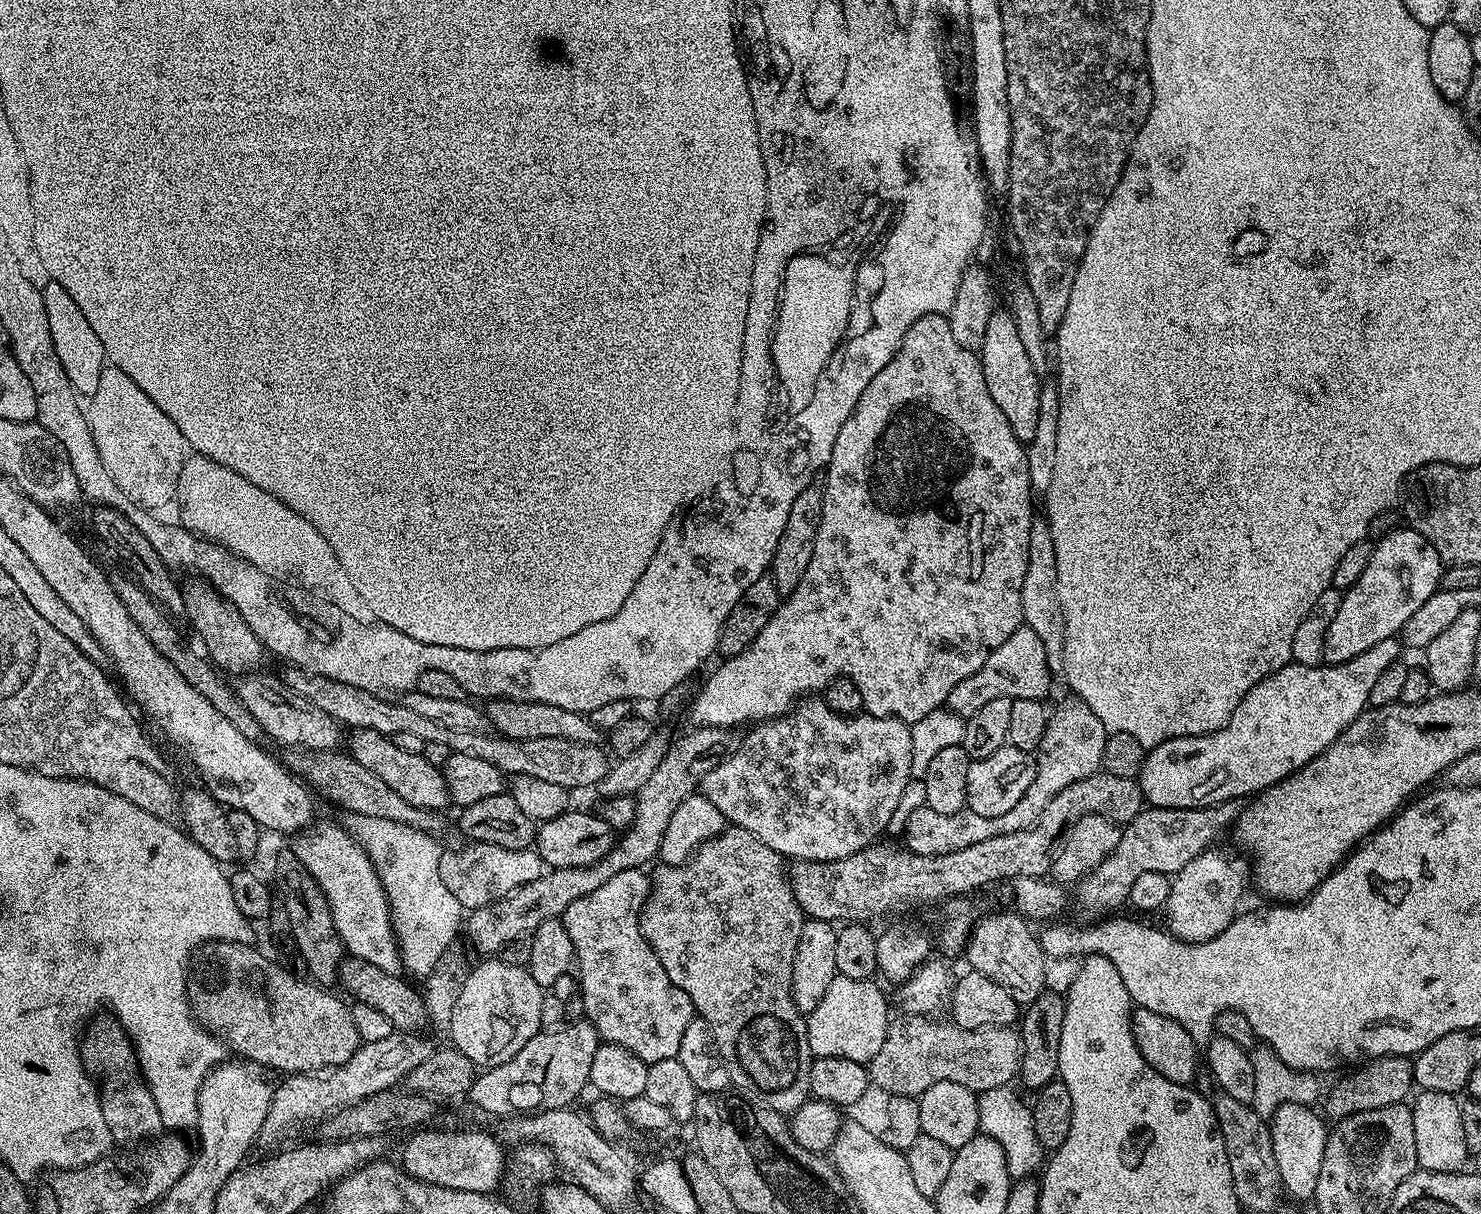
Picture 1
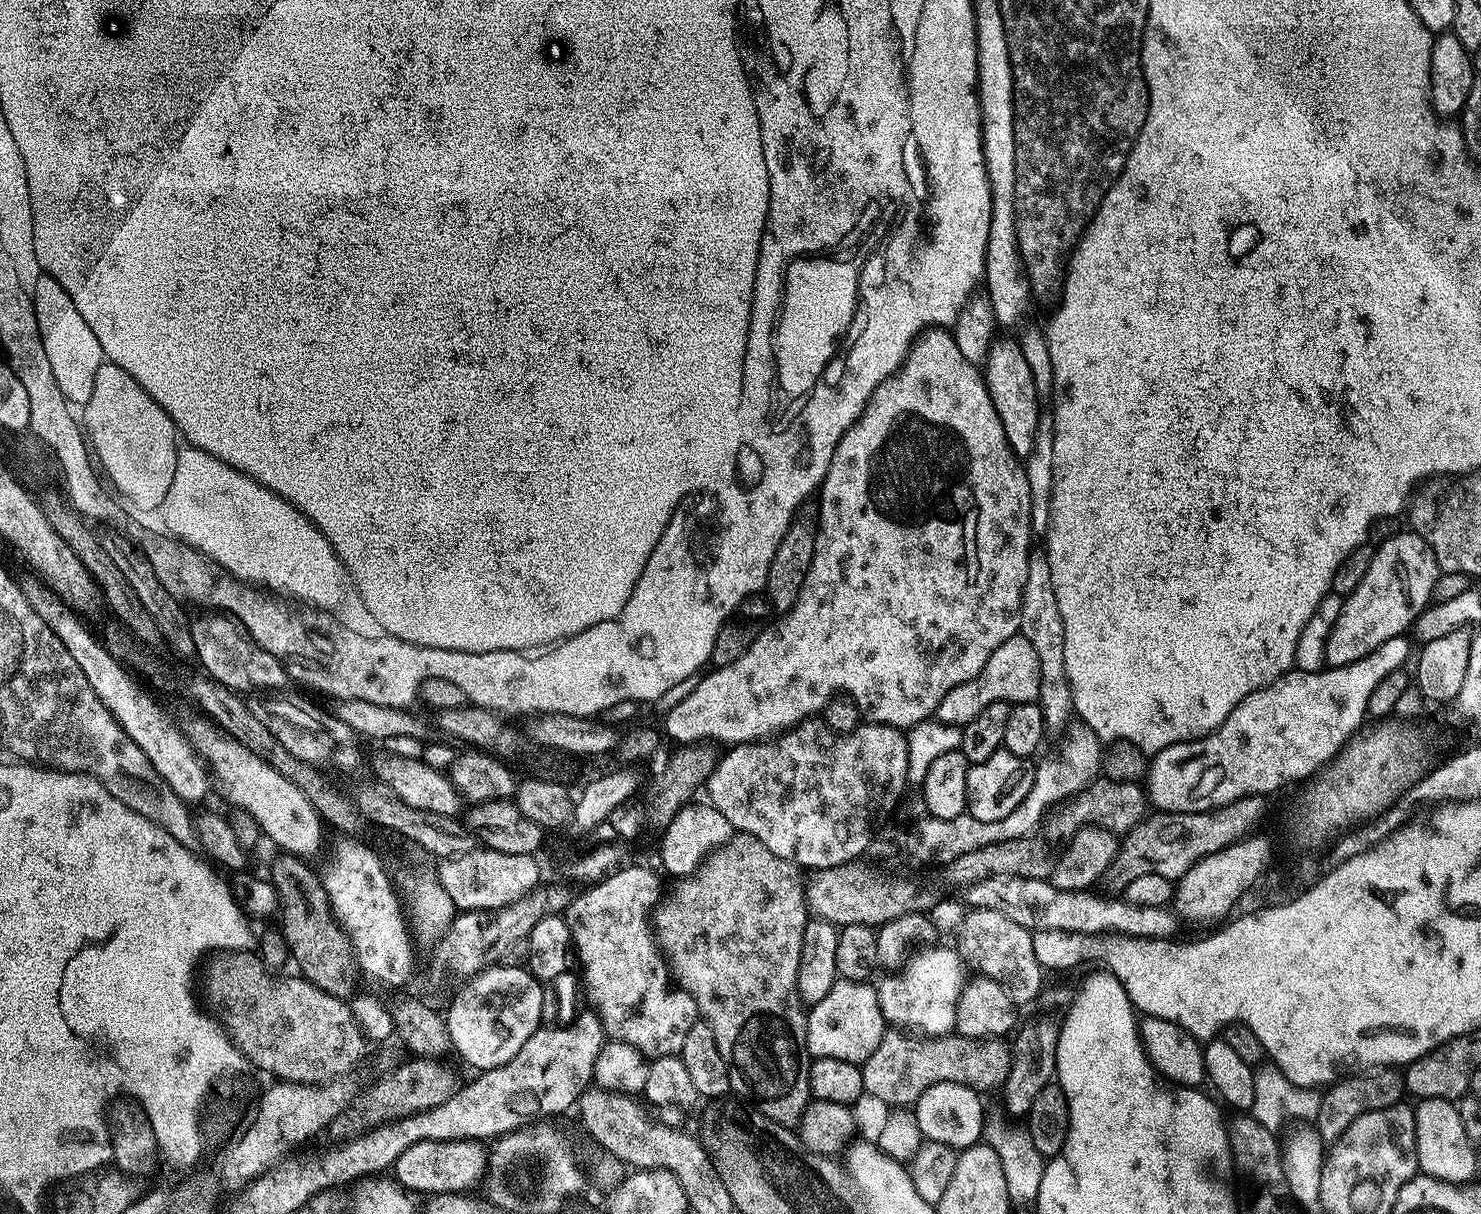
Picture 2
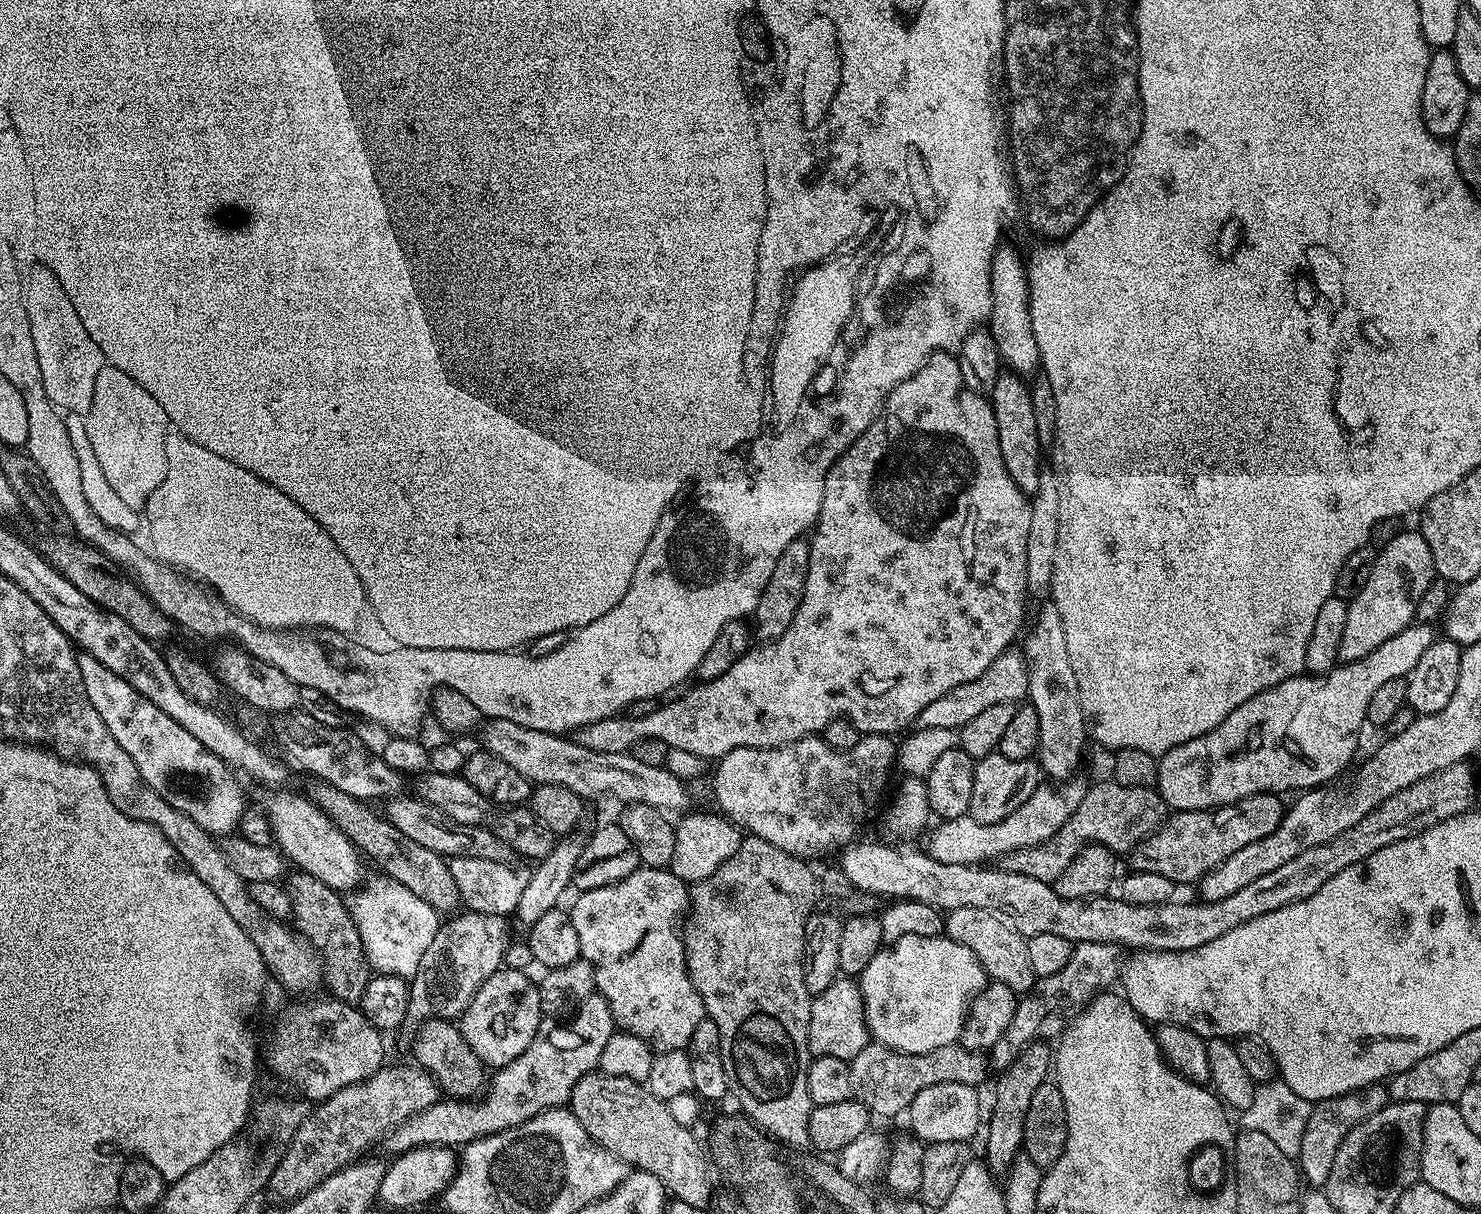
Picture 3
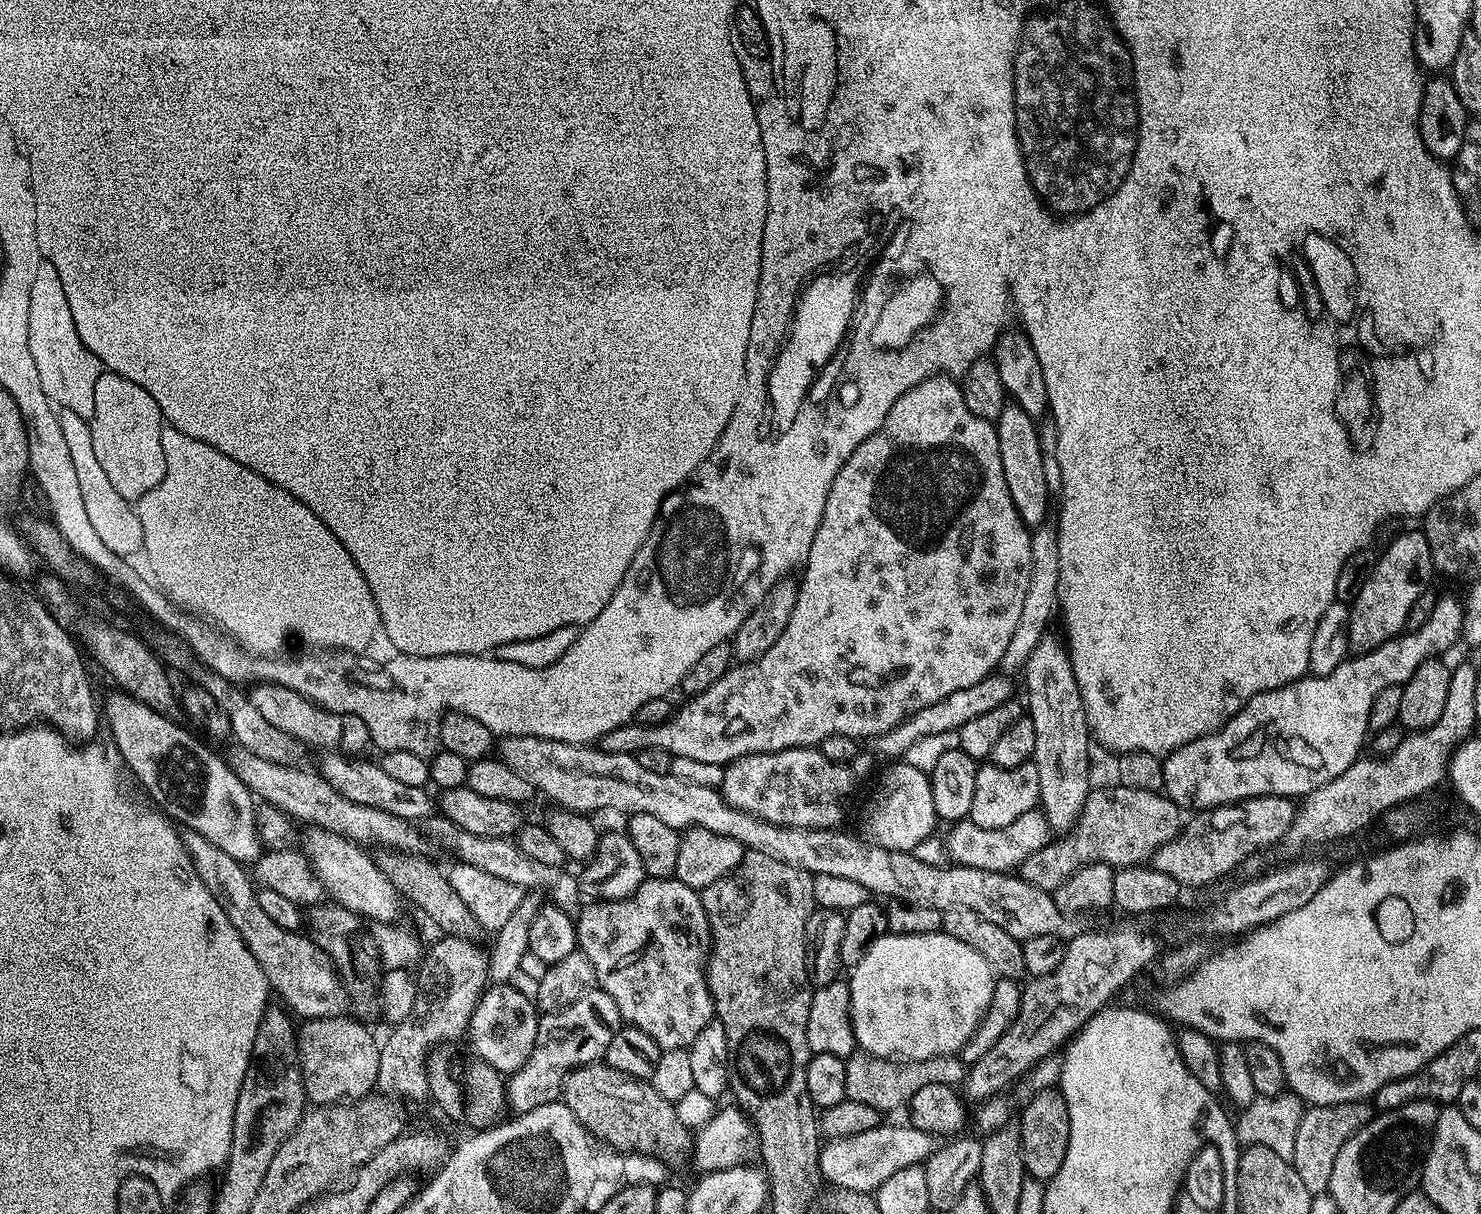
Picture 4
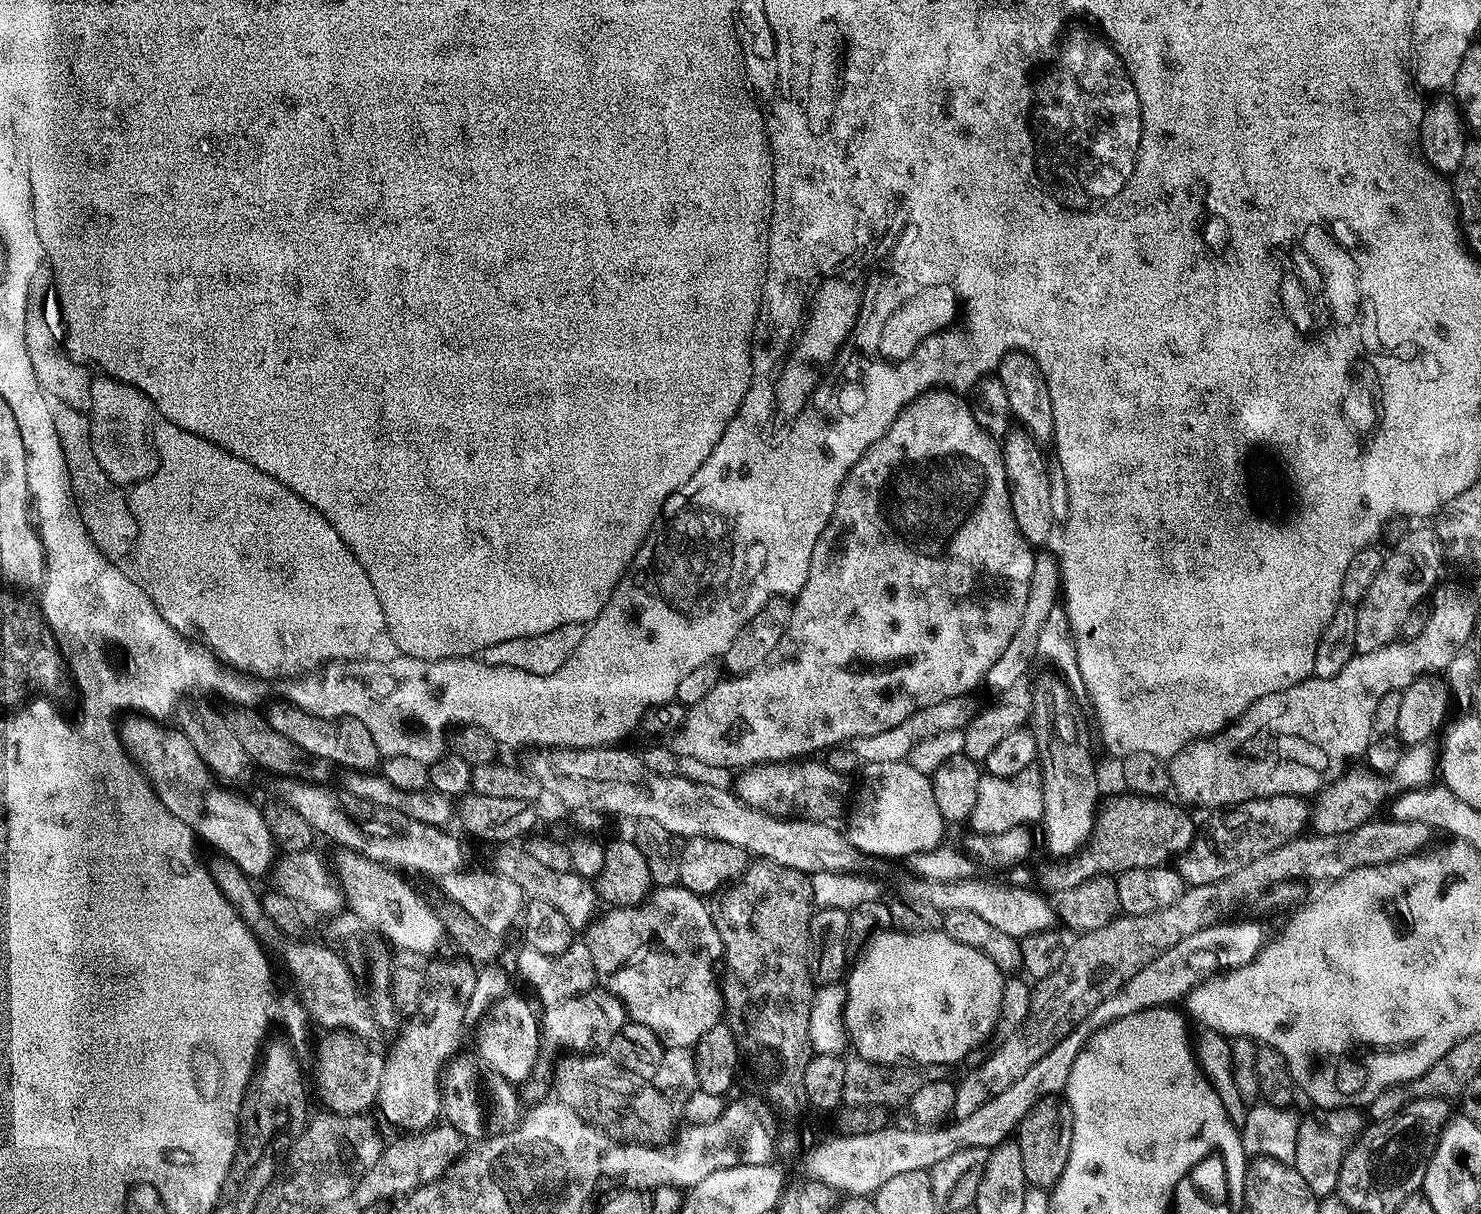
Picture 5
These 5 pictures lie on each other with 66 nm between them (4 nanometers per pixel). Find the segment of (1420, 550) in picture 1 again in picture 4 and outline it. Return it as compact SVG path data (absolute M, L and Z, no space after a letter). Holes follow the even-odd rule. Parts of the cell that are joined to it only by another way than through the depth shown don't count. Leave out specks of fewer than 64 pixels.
M1423 531L1404 532L1397 540L1392 540L1388 544L1388 549L1379 553L1375 566L1372 567L1370 578L1366 586L1358 594L1356 600L1351 601L1350 607L1350 649L1353 653L1363 654L1382 646L1386 641L1393 640L1405 631L1410 614L1410 606L1418 602L1418 598L1423 592L1429 591L1428 584L1434 577L1434 565L1432 563L1432 551L1430 542L1424 537Z

